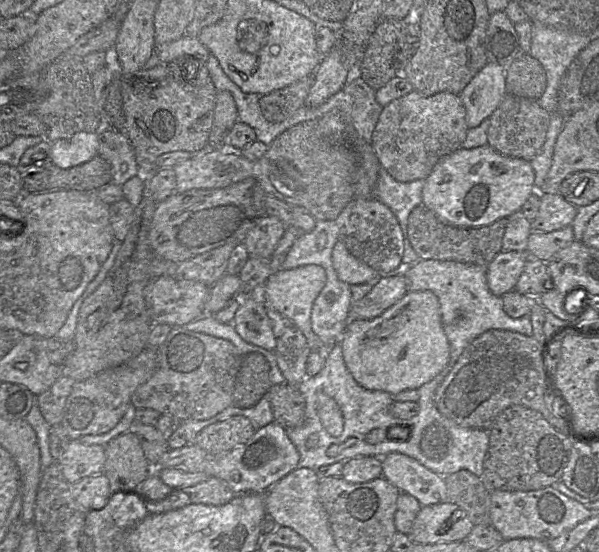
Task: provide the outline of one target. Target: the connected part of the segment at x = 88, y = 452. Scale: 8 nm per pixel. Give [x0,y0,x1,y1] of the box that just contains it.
[58,439,105,484]

